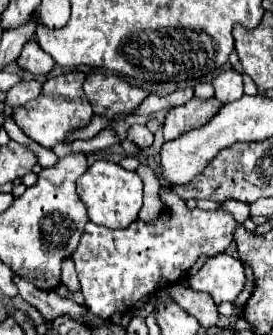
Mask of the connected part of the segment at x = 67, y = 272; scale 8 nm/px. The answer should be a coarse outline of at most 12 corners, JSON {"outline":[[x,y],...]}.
{"outline":[[72,258],[62,264],[62,284],[78,290],[80,282]]}

